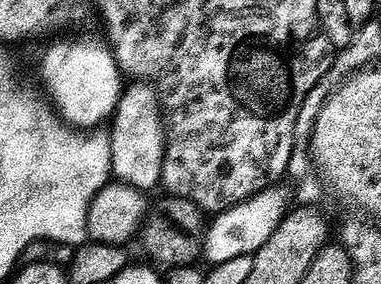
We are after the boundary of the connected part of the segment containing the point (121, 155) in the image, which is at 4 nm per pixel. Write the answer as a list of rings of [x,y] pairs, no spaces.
[[[141,83],[131,84],[123,92],[118,110],[114,113],[112,124],[109,126],[108,136],[112,147],[113,176],[121,184],[133,189],[149,191],[148,189],[155,188],[157,190],[162,183],[162,164],[166,154],[158,94]]]

